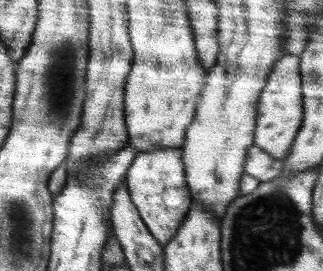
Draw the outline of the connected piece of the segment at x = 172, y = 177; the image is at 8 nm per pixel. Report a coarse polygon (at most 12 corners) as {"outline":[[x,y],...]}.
{"outline":[[182,147],[141,152],[127,176],[164,248],[192,204]]}

